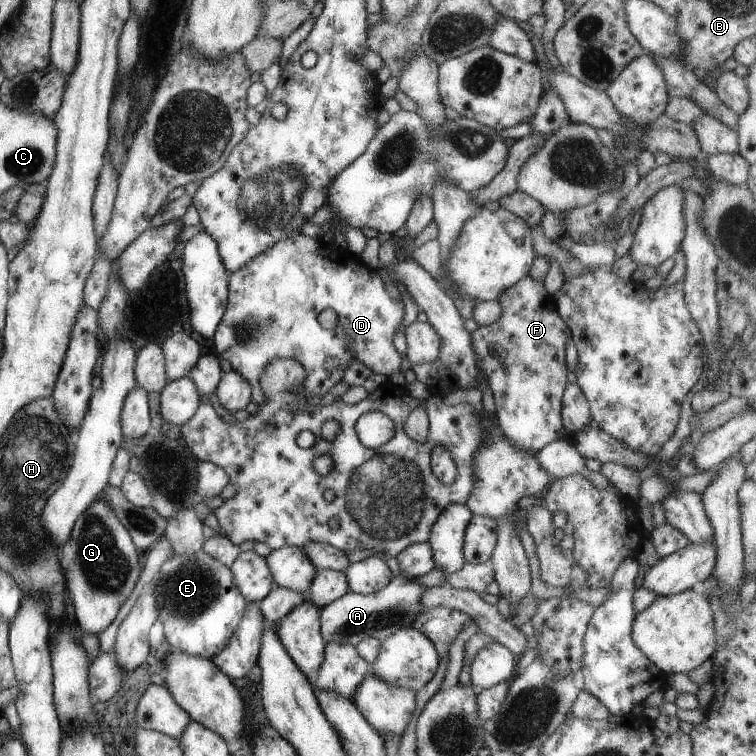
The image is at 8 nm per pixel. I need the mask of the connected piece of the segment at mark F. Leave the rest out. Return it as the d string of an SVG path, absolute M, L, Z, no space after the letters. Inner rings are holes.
M530 275L523 276L516 284L503 290L496 301L503 307L502 316L494 324L480 325L471 332L471 346L477 365L485 373L487 384L492 389L495 417L504 436L517 447L535 455L552 441L564 438L561 400L569 384L566 381L566 344L571 337L571 329L559 315L554 296L546 291L543 283L535 281Z

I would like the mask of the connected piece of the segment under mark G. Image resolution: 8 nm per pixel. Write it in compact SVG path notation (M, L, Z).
M102 494L76 519L59 561L75 608L76 623L83 632L99 635L116 618L142 571L139 554L129 532Z

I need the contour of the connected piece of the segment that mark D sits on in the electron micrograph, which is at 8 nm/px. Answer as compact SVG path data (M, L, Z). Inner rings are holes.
M296 233L292 236L280 239L277 243L270 245L264 252L258 253L253 259L250 259L246 264L243 264L238 270L229 274L228 283L228 298L227 307L222 317L222 320L218 323L215 333L213 334L213 344L216 348L216 352L230 362L232 369L238 371L251 386L251 400L255 404L261 405L264 401L264 395L259 383L259 377L265 371L271 360L274 359L294 359L297 360L304 368L306 378L300 387L297 387L296 391L292 393L298 393L302 395L305 402L307 398L314 396L323 396L326 392L330 392L333 386L336 386L338 382L342 381L345 370L348 368L350 362L353 359L359 360L372 370L373 374L384 374L390 376L396 370L403 369L406 365L406 359L404 359L394 347L392 340L394 340L394 334L396 329L400 326L400 322L404 316L404 303L397 302L392 299L390 294L386 291L385 284L382 281L382 277L375 274L371 267L364 263L360 258L350 254L350 251L346 249L341 243L339 244L326 244L321 239L311 238L302 233ZM326 308L332 308L338 314L338 324L332 330L325 330L318 323L318 315L322 310Z

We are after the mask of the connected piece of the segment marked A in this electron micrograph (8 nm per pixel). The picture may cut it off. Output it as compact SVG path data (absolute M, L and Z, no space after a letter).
M402 572L394 575L384 588L369 595L359 595L349 590L320 610L322 638L325 643L338 641L354 646L367 638L382 642L401 628L413 626L417 616L424 610L421 598L425 590L415 579Z

